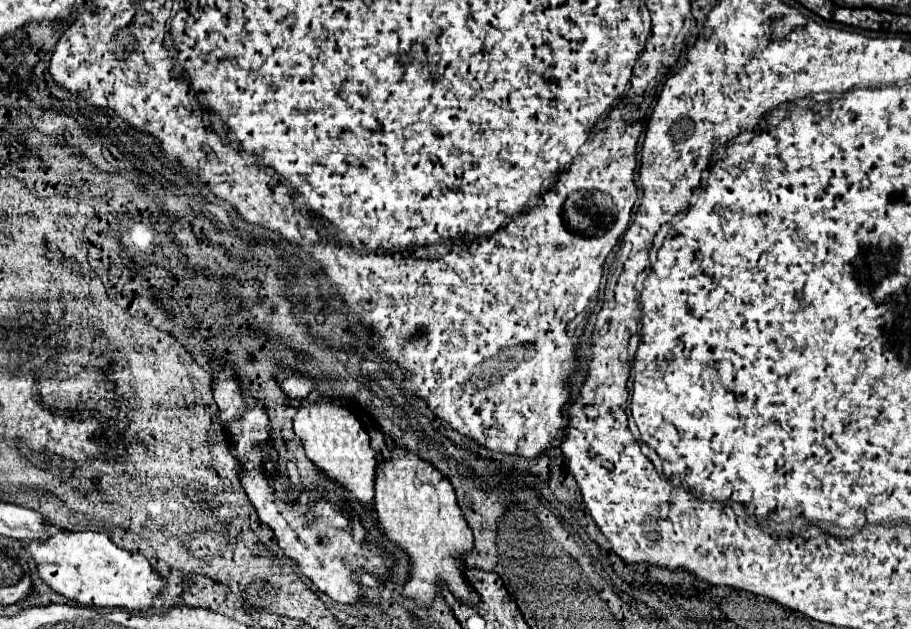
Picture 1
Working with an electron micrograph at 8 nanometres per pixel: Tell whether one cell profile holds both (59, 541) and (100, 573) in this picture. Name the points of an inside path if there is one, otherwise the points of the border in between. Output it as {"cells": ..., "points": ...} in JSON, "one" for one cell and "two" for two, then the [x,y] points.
{"cells":"one","points":[[84,564]]}

